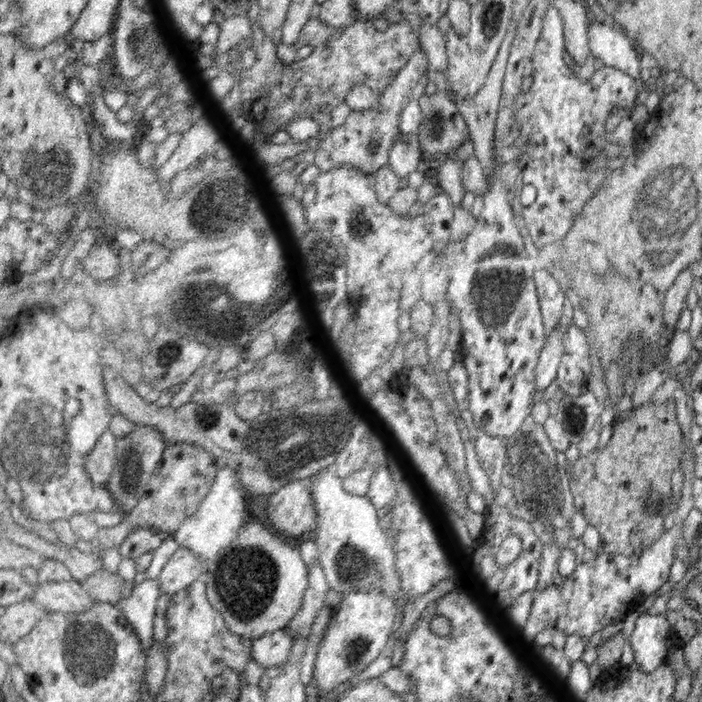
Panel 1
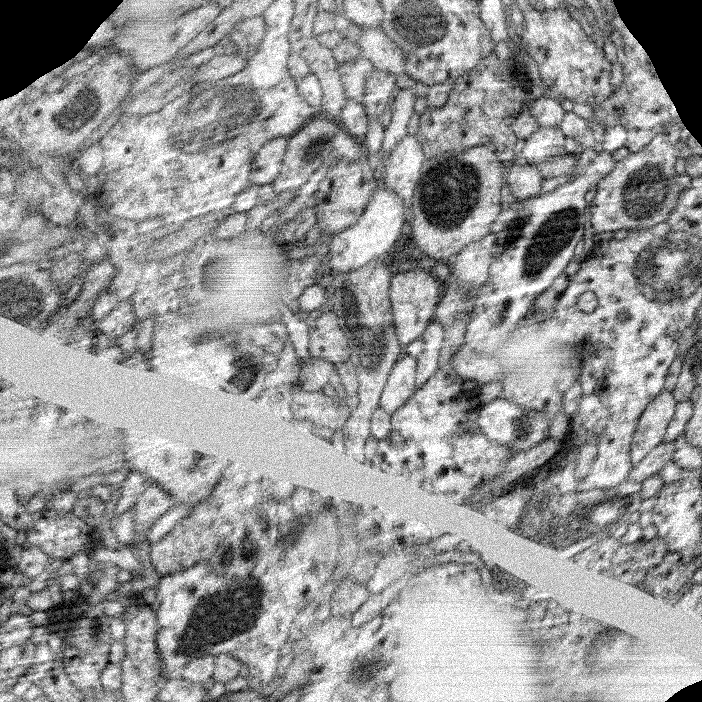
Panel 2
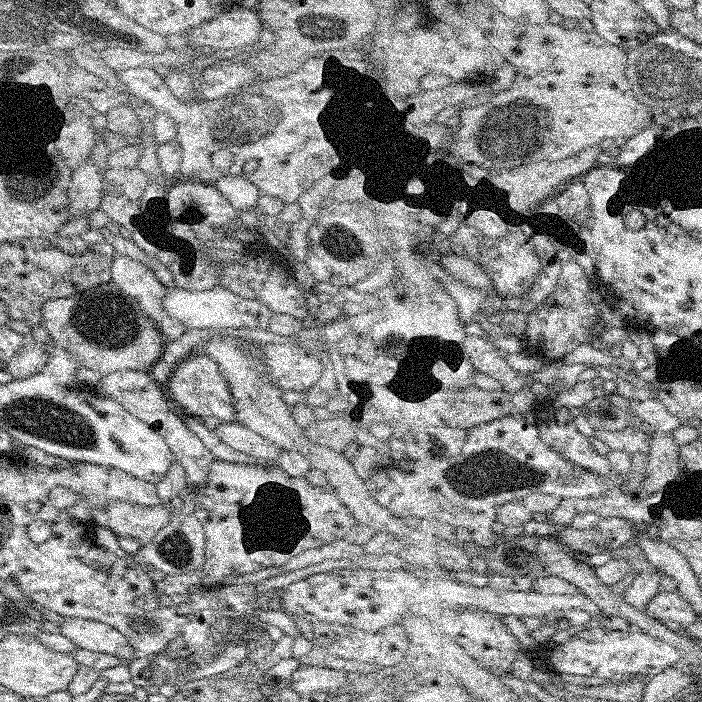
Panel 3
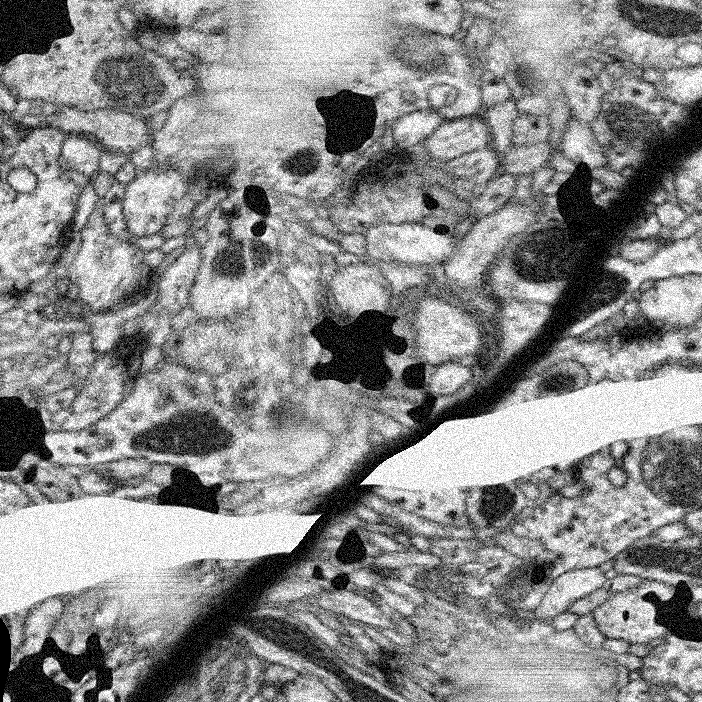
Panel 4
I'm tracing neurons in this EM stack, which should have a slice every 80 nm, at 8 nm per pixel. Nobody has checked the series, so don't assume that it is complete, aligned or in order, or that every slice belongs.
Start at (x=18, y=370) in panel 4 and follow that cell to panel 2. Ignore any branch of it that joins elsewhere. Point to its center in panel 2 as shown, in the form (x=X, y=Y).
(x=39, y=666)

